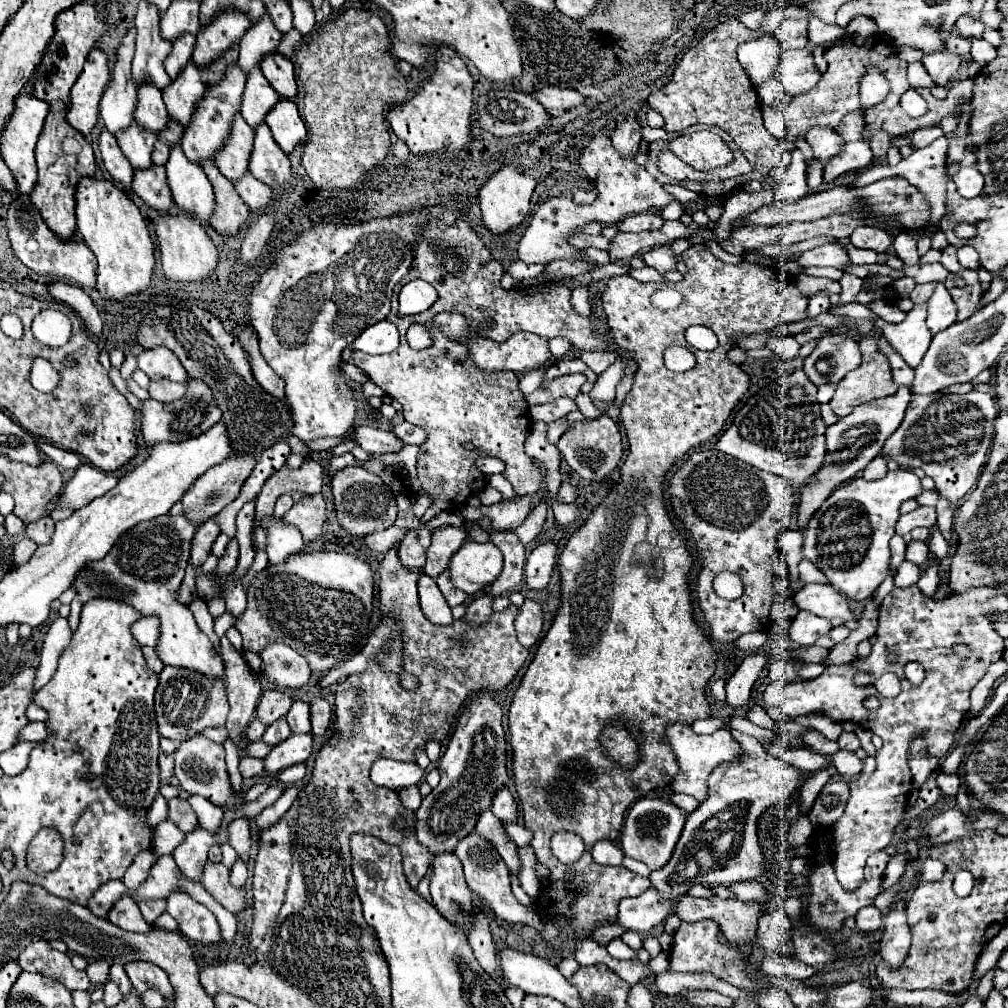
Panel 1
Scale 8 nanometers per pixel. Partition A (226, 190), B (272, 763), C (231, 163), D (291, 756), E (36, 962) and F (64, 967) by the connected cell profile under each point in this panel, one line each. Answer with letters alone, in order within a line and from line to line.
A
B D
C
E F

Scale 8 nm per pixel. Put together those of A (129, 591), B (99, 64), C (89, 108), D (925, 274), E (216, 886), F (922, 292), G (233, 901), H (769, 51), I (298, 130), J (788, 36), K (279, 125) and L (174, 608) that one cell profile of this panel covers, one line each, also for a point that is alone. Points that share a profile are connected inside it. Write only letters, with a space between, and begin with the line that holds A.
A L
B C
D
E G
F
H
I K
J

